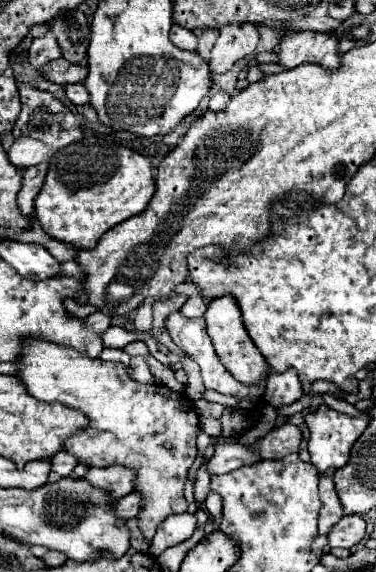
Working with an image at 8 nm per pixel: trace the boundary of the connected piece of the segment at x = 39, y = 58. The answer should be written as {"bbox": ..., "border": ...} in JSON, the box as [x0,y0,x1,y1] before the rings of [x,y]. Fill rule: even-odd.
{"bbox":[28,30,62,72],"border":[[[48,30],[48,32],[44,32],[42,36],[36,36],[36,38],[34,38],[34,42],[32,42],[30,50],[28,50],[28,56],[30,56],[30,64],[32,64],[38,72],[42,72],[44,64],[48,64],[48,62],[54,60],[54,58],[60,58],[62,54],[60,54],[60,48],[58,48],[58,44],[56,44],[56,38],[54,38],[52,32]]]}

